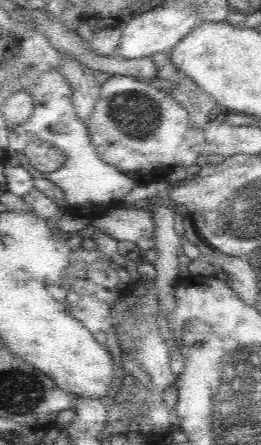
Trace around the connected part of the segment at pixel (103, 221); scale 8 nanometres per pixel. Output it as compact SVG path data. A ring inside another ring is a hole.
M141 207L111 208L105 216L95 218L90 223L104 230L117 241L128 241L146 251L155 248L155 222L152 213Z

